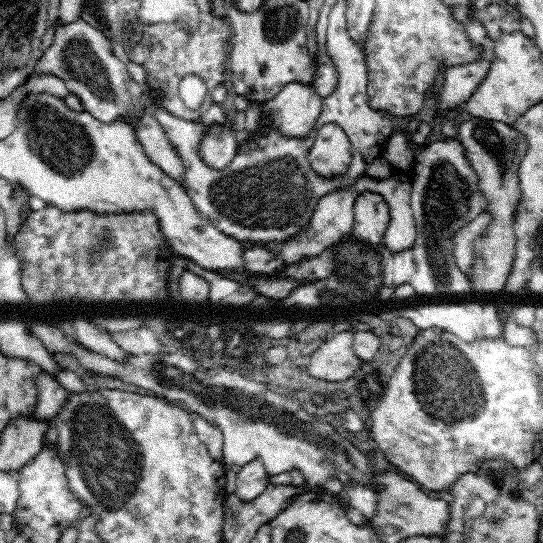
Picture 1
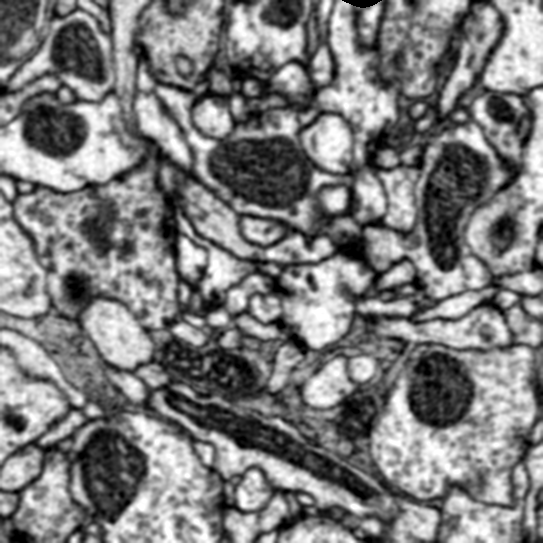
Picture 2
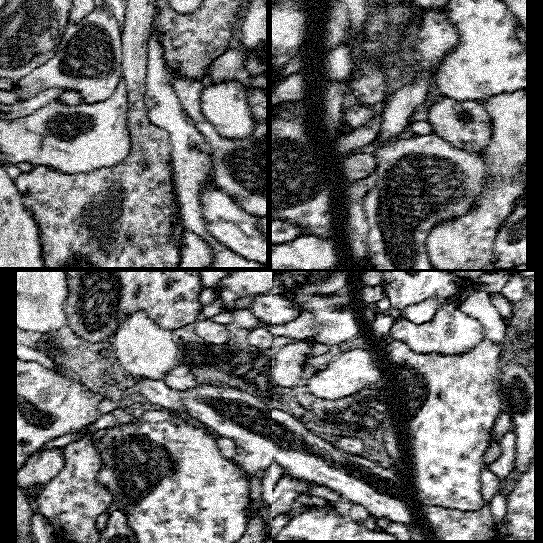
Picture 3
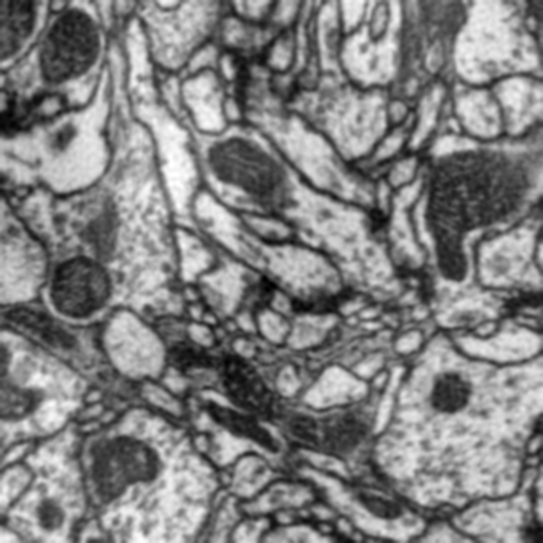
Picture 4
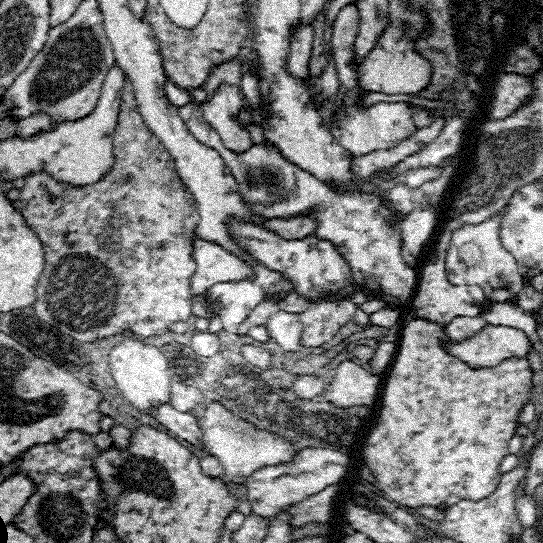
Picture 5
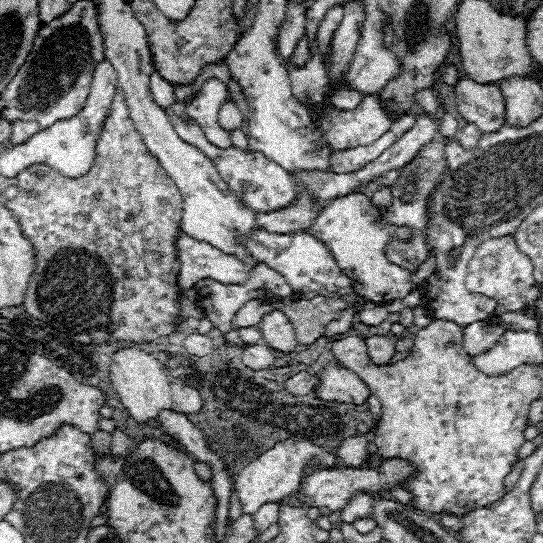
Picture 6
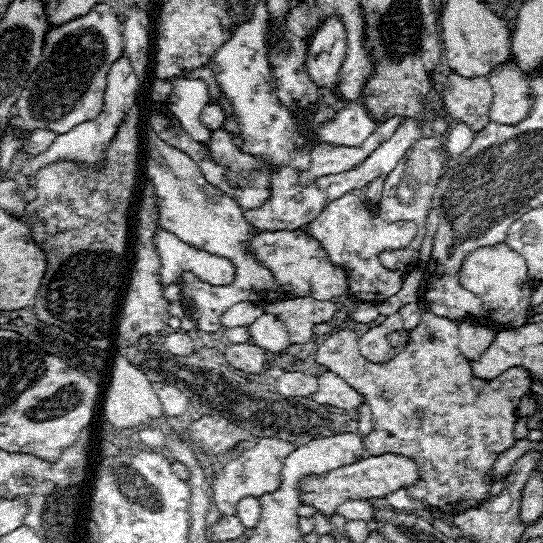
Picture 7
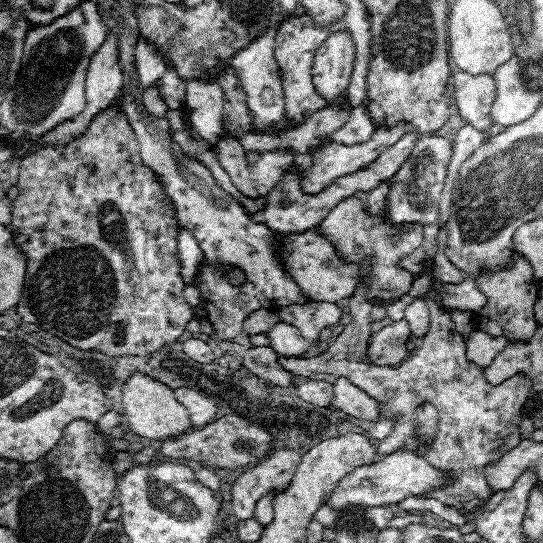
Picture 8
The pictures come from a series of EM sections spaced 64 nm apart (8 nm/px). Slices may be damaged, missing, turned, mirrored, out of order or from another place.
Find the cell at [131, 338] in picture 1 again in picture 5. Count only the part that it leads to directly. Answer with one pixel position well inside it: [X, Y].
[185, 398]

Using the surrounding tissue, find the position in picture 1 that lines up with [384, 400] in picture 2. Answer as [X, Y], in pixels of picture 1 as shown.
[390, 381]

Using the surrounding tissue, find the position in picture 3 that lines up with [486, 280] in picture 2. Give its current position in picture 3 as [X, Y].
[451, 277]

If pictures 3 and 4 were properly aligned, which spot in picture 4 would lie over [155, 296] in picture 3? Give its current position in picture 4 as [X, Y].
[138, 289]

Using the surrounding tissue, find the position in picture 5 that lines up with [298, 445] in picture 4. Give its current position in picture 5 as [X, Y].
[323, 450]

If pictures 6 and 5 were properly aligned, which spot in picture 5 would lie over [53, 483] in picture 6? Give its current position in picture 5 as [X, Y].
[61, 486]

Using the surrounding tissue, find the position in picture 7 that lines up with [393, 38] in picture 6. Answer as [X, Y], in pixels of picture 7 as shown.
[382, 36]

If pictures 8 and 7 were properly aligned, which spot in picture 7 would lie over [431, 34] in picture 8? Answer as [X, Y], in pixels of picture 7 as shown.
[420, 32]

